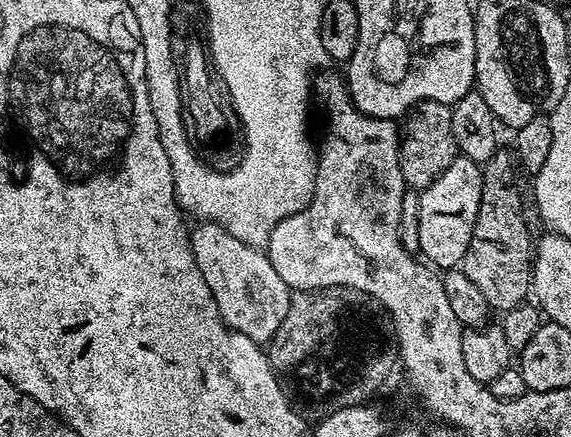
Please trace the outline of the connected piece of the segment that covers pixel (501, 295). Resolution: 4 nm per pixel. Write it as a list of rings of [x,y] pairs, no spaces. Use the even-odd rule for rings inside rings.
[[[497,149],[494,157],[482,165],[482,201],[474,221],[474,233],[464,254],[462,270],[478,290],[484,294],[493,312],[514,309],[529,298],[532,289],[532,261],[534,235],[528,232],[528,219],[524,216],[524,199],[520,196],[520,183],[516,180],[517,164],[511,150]]]

